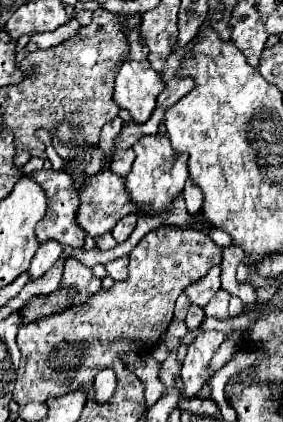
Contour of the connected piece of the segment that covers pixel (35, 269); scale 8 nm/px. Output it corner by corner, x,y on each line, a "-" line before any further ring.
46,241
44,245
40,245
34,259
32,259
32,265
28,269
30,281
40,279
58,261
60,255
62,255
62,247
56,241

